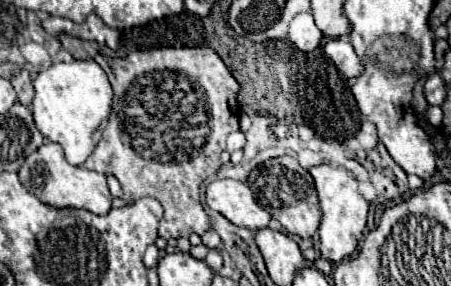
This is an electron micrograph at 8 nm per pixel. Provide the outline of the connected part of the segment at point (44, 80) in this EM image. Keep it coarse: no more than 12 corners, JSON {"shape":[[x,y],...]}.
{"shape":[[93,59],[53,63],[33,79],[37,129],[83,165],[113,89]]}

